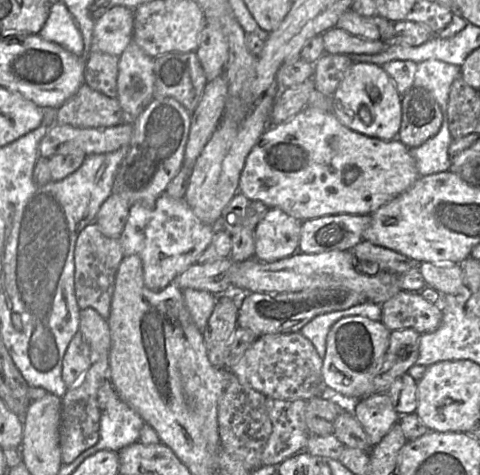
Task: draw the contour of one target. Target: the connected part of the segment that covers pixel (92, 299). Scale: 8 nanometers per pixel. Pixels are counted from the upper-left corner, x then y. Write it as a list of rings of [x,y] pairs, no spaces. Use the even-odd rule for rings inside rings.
[[[95,221],[84,227],[77,238],[74,252],[74,290],[80,310],[91,307],[107,320],[116,272],[123,257],[119,238],[106,237]]]

